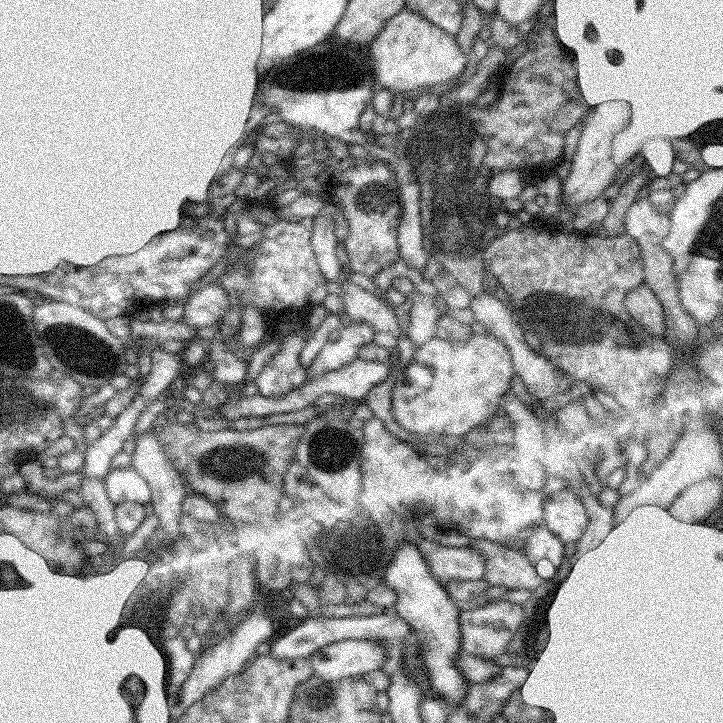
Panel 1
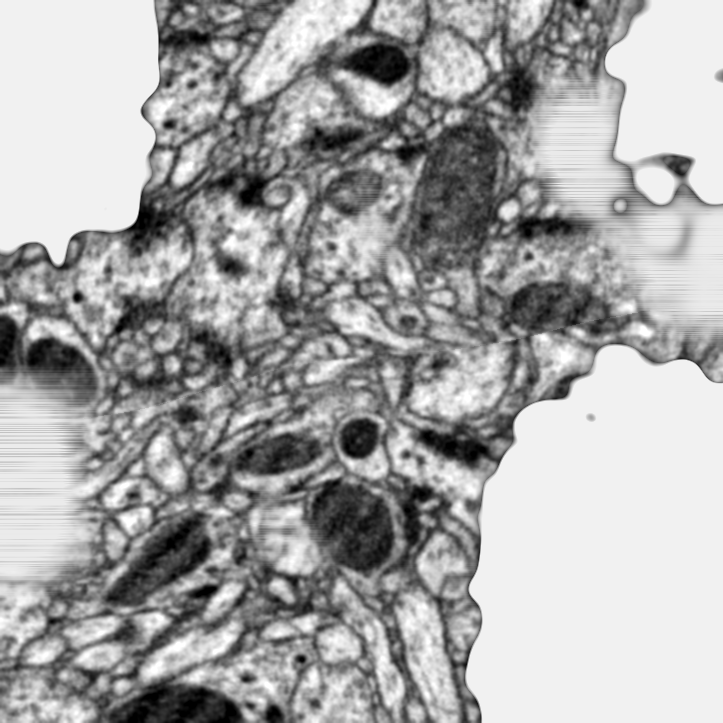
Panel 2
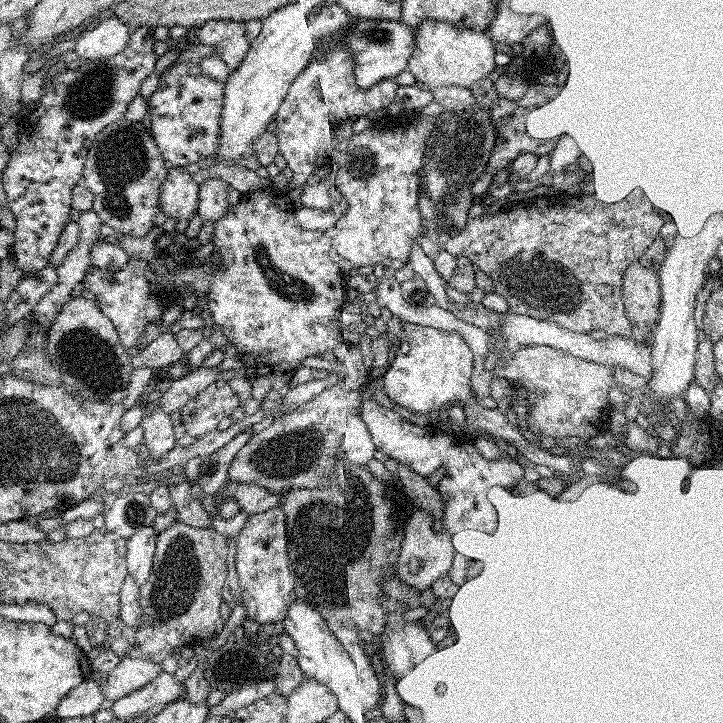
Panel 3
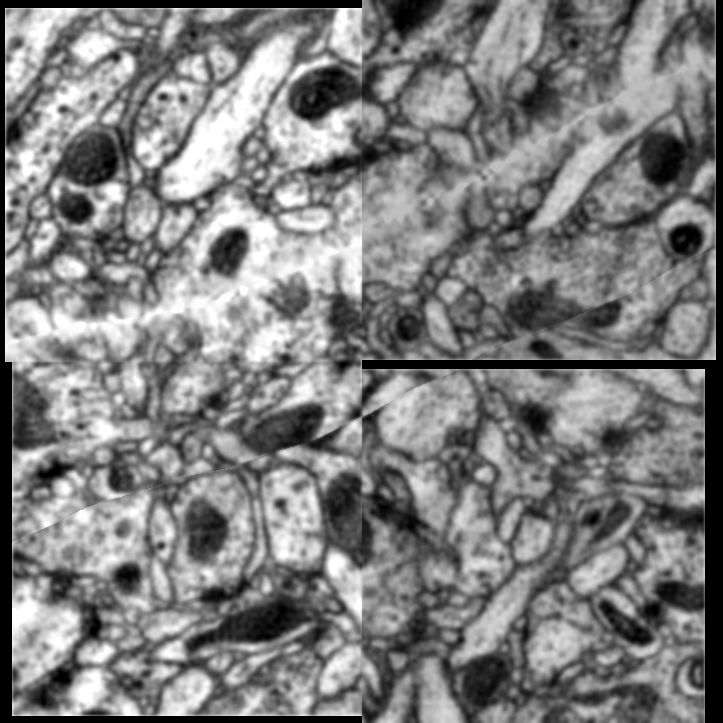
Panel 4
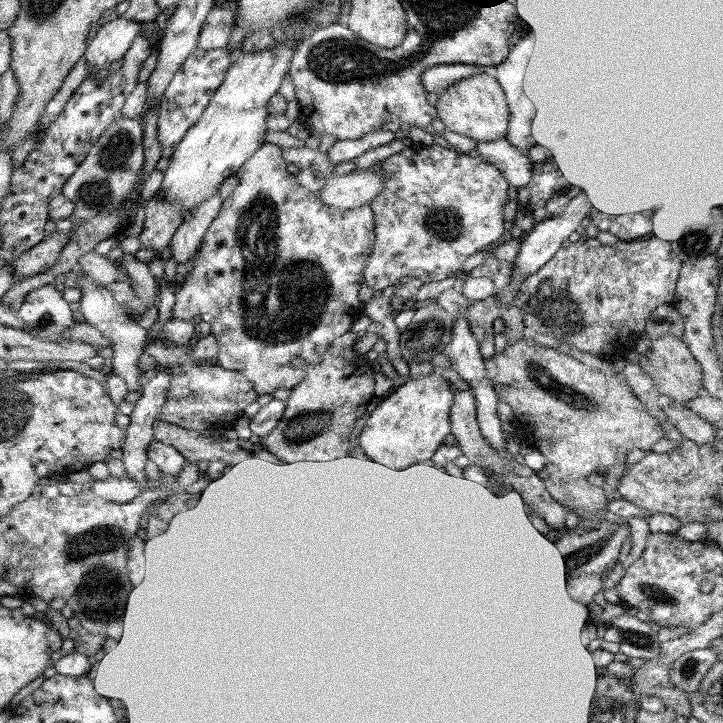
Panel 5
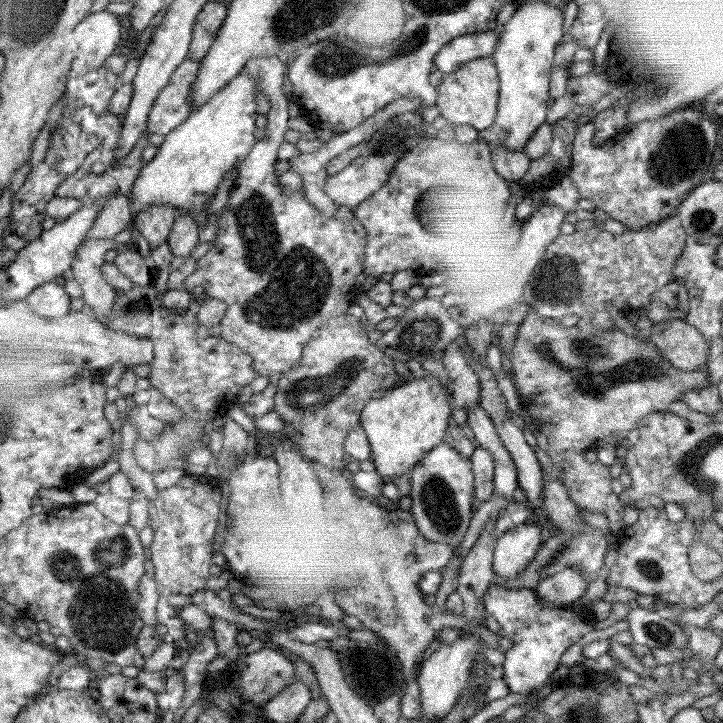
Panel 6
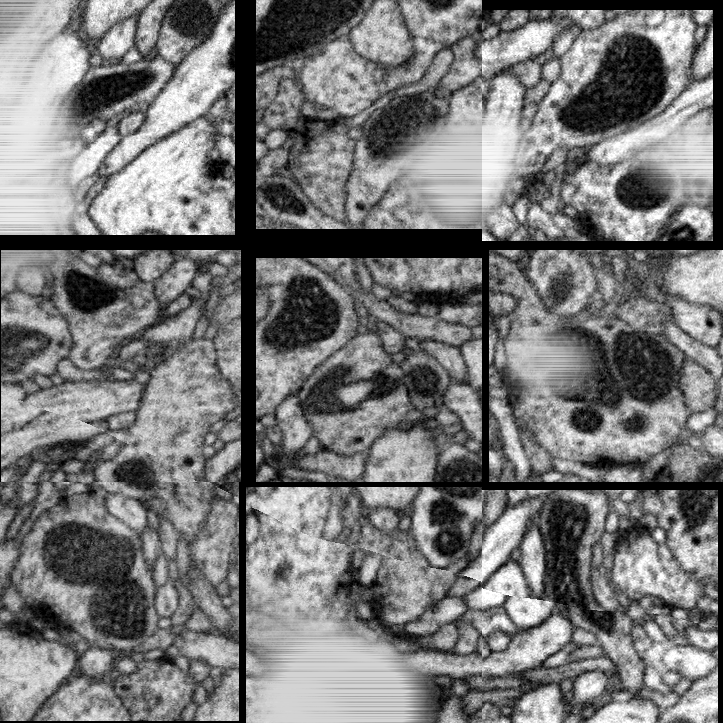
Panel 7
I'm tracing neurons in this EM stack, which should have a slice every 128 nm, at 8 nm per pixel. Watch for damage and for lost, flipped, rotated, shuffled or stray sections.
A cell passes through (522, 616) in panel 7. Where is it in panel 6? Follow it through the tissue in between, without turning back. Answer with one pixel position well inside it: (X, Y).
(516, 550)

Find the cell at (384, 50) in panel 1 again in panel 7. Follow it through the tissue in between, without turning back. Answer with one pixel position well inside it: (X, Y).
(473, 108)

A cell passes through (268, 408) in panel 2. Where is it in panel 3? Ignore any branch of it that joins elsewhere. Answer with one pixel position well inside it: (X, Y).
(15, 454)

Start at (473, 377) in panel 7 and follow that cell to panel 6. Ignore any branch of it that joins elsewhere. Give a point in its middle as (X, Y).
(542, 231)

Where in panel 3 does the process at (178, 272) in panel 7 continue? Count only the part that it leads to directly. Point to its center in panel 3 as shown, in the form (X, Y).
(215, 204)

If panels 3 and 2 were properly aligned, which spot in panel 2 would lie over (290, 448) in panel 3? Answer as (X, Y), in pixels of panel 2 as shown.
(303, 442)

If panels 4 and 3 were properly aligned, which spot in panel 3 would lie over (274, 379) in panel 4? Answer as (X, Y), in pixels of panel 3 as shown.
(291, 393)

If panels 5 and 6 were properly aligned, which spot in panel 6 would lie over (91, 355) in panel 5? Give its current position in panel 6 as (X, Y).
(93, 360)

